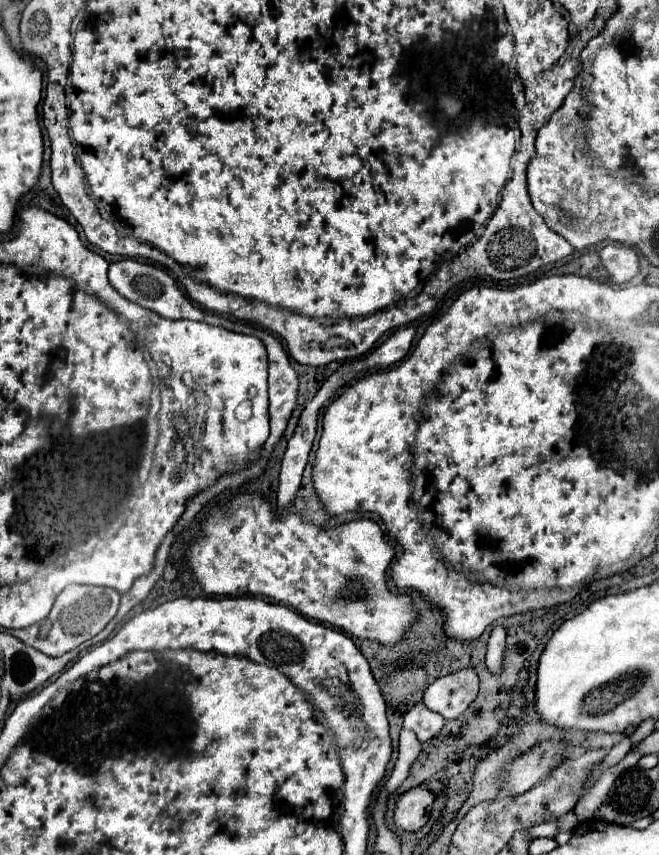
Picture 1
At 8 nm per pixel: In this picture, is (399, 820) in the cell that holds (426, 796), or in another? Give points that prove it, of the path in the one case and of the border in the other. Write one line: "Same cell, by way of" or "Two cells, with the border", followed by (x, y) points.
Same cell, by way of (413, 812)

